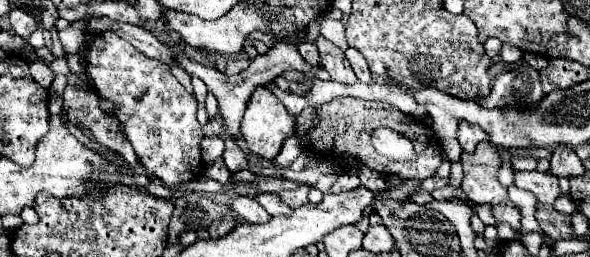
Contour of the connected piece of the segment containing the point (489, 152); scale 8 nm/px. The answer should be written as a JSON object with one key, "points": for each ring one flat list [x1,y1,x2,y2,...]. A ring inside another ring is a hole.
{"points":[[487,141,479,143,473,153,461,153,463,165,463,191,473,203,489,203,493,205,493,215,497,221,509,223,513,229,521,229,519,209,511,203,507,189,497,181,499,155,495,155,495,147]]}

